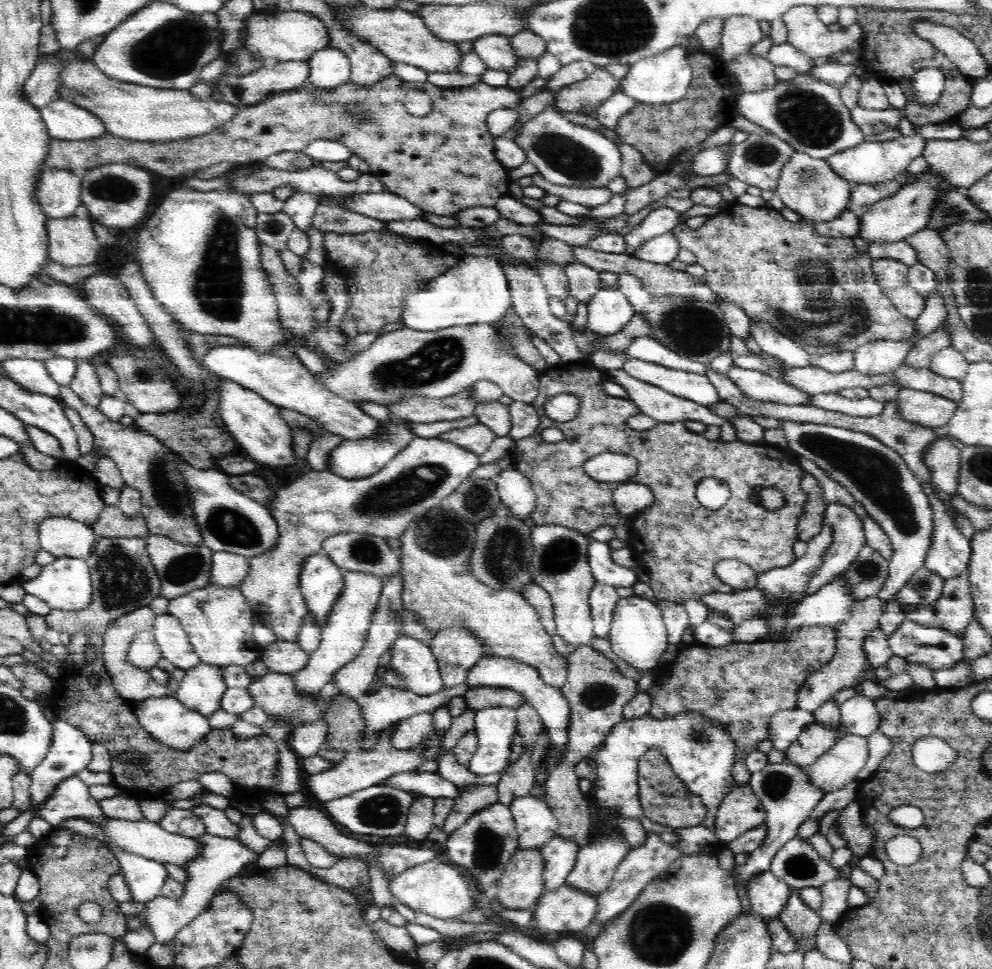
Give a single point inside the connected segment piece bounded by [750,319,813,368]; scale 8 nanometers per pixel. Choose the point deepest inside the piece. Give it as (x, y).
(772, 342)

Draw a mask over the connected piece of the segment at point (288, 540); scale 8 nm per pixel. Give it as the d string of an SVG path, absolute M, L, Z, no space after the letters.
M414 437L394 459L372 476L359 479L347 479L330 471L307 473L288 481L274 493L274 500L268 504L268 510L276 519L279 537L276 544L262 555L249 557L250 570L239 589L248 601L256 619L268 625L280 641L296 641L308 607L301 593L299 576L307 556L322 549L324 539L340 532L364 532L380 538L400 538L410 524L428 510L441 506L442 500L451 495L472 471L479 466L476 453L456 447L452 442L432 438Z

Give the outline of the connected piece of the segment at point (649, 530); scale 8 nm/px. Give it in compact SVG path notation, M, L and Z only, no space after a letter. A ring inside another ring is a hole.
M562 362L562 368L570 368L570 370L554 370L554 366L552 366L552 370L547 370L546 374L539 376L539 390L538 396L536 396L536 400L531 404L539 414L540 420L543 422L540 426L537 427L534 433L532 433L527 440L522 440L516 442L516 447L510 454L512 467L515 468L518 472L521 472L530 482L532 483L532 487L534 487L534 492L536 493L536 510L530 514L530 517L535 522L536 525L540 524L559 524L560 526L565 526L566 528L571 528L572 530L577 530L578 532L582 532L584 534L593 531L597 526L601 524L608 524L610 526L616 526L616 524L624 524L627 522L622 522L622 515L616 511L616 507L614 507L614 499L612 499L613 492L623 482L600 482L596 479L588 476L586 471L584 471L584 462L589 458L597 456L602 452L614 452L617 454L626 454L634 457L638 461L638 470L634 476L631 476L628 479L630 483L638 483L644 484L650 488L652 493L654 493L654 502L652 506L648 506L646 510L642 510L630 520L630 524L632 524L632 533L633 533L633 541L631 543L631 549L633 550L634 555L638 559L639 563L644 564L647 571L649 572L649 585L652 587L654 596L656 600L666 600L674 603L683 604L686 600L699 600L700 596L704 596L704 594L709 592L721 592L721 593L731 593L736 590L735 587L722 582L714 572L714 566L718 564L719 560L724 560L724 558L732 558L736 560L740 560L744 564L747 564L754 572L761 573L766 572L767 570L772 570L772 568L780 568L789 564L792 564L796 560L793 553L793 546L796 542L799 541L798 536L798 522L800 522L800 518L802 518L802 514L804 514L804 510L806 510L806 504L808 504L808 494L802 490L801 480L803 479L804 470L800 466L796 466L796 464L792 464L792 462L784 462L784 460L778 460L778 458L772 458L772 456L768 456L768 454L764 454L764 450L762 450L762 446L752 446L752 443L744 443L739 442L738 440L734 442L723 442L721 440L716 440L714 442L710 442L710 440L703 437L702 434L696 434L693 431L690 431L684 425L684 421L674 421L671 423L667 422L659 422L653 427L653 429L648 429L644 431L638 431L632 429L628 423L628 418L632 418L632 416L638 416L641 410L638 408L638 405L634 401L630 399L618 398L615 396L610 396L603 391L602 383L607 380L606 372L600 369L584 369L576 370L574 366L568 366L568 363ZM560 393L570 393L578 395L578 399L580 399L580 410L578 410L578 414L576 414L576 418L571 422L566 422L563 426L558 425L558 430L562 430L564 433L564 439L561 442L556 442L556 444L548 444L542 440L540 436L542 430L544 430L544 423L546 423L546 416L543 409L544 404L549 398L552 396L556 396ZM703 478L716 478L720 479L726 483L731 488L731 496L728 499L728 502L722 506L722 508L718 508L718 510L710 510L709 508L704 508L698 499L695 497L695 490L698 486L698 483ZM764 488L776 488L776 490L781 490L784 495L785 501L784 505L781 508L776 510L768 510L765 507L762 507L762 504L758 501L758 492L760 490L764 490Z

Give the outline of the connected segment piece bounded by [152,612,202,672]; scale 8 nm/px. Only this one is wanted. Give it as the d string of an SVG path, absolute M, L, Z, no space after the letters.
M170 613L156 615L152 631L162 658L172 662L175 668L186 672L202 663L180 621Z

